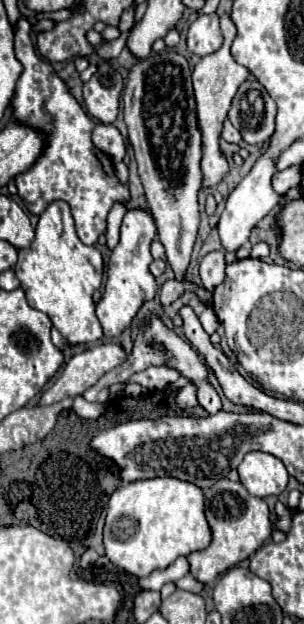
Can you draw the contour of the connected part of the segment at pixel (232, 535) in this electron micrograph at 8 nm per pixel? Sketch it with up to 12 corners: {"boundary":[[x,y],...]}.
{"boundary":[[220,479],[204,491],[212,543],[190,553],[208,585],[270,537],[264,499]]}

